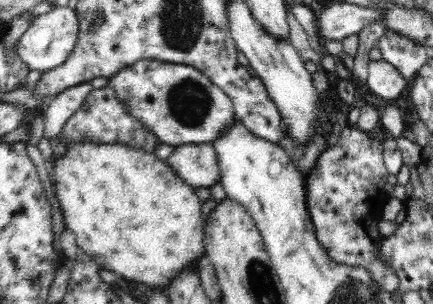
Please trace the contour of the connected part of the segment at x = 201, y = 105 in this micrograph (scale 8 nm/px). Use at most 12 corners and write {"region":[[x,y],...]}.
{"region":[[143,59],[107,81],[162,144],[211,143],[235,116],[191,66]]}

